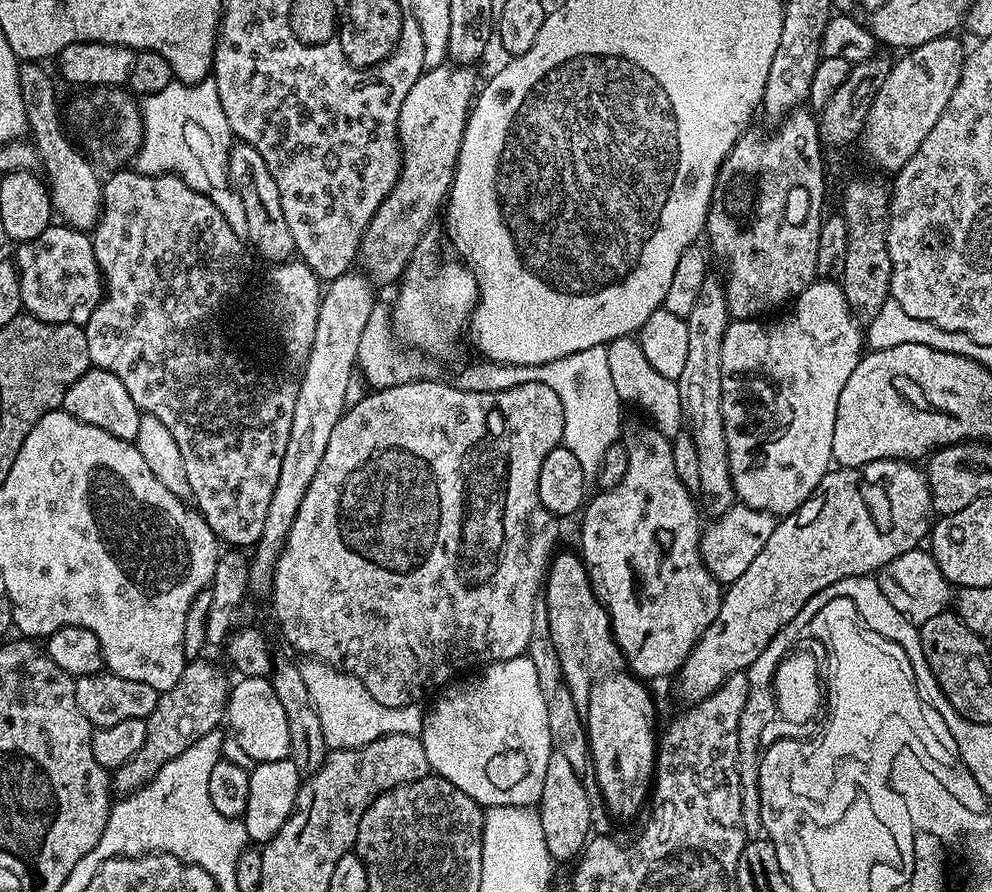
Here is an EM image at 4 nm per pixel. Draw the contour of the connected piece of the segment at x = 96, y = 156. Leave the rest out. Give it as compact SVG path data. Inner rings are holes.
M93 88L66 108L66 120L80 131L79 143L93 161L102 163L108 170L116 170L133 159L144 137L144 123L140 117L140 104L131 91L119 88Z

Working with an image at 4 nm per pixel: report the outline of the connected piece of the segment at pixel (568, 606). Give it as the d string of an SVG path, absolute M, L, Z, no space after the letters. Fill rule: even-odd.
M557 551L553 555L542 585L546 598L546 615L550 618L550 638L554 638L554 650L558 650L558 662L574 702L581 710L587 709L592 685L605 674L621 667L622 653L612 635L612 620L601 597L592 586L588 569L575 551Z

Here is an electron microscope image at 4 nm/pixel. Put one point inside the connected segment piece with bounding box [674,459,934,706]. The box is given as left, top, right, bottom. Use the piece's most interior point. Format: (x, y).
(858, 520)

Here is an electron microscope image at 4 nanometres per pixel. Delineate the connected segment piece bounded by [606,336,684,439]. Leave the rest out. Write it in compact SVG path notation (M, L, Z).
M620 336L612 340L606 346L606 350L610 378L613 379L614 390L617 391L621 403L636 404L646 411L652 426L668 439L676 437L683 431L684 419L677 384L672 379L663 378L654 366L650 366L639 341L633 337Z

